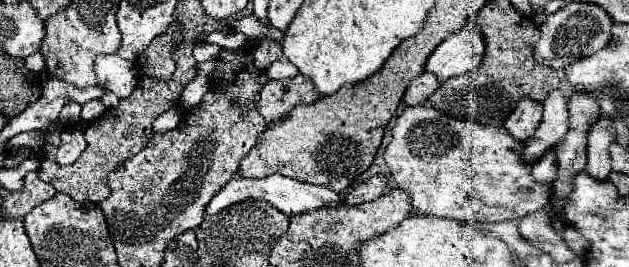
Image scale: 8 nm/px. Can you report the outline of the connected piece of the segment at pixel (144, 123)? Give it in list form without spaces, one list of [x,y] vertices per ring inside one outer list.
[[[181,45],[175,53],[175,73],[167,83],[155,83],[151,79],[143,79],[135,91],[131,93],[129,99],[121,99],[121,103],[115,109],[107,109],[99,119],[89,123],[85,129],[85,139],[87,139],[87,149],[81,153],[81,157],[71,163],[71,165],[59,165],[57,161],[51,159],[41,160],[37,175],[41,181],[51,183],[57,191],[67,193],[75,201],[93,201],[101,203],[103,199],[109,197],[109,185],[107,185],[107,173],[115,171],[123,161],[131,159],[135,153],[143,151],[143,147],[149,145],[151,133],[153,133],[153,121],[163,115],[171,107],[179,107],[181,103],[175,103],[181,99],[181,93],[185,85],[195,79],[197,75],[197,61],[193,57],[193,47],[191,45]]]

